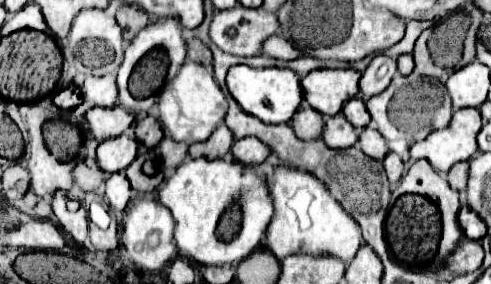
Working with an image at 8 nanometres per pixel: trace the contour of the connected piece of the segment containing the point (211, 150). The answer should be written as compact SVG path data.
M221 123L207 141L189 145L189 157L191 159L197 159L197 157L207 157L207 159L227 157L231 147L233 147L233 139L235 137L233 137L231 129L225 123Z

